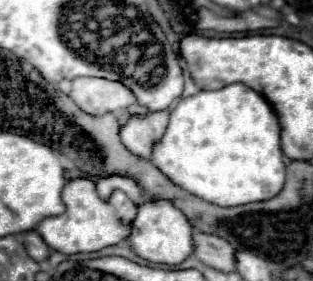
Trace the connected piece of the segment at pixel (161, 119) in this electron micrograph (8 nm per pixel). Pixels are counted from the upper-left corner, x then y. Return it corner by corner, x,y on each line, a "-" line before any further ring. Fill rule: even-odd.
168,111
148,113
144,117
130,117
130,121
122,127
120,137
132,155
150,159
152,147
162,139
166,125
168,125

